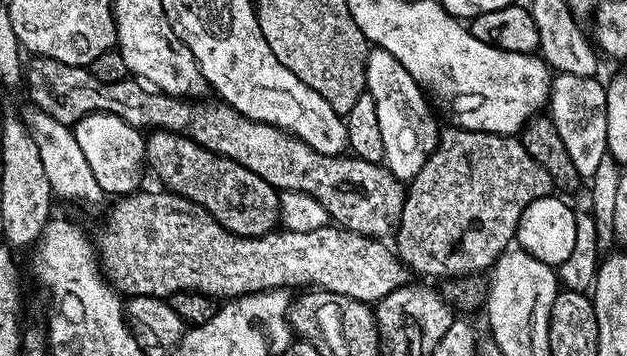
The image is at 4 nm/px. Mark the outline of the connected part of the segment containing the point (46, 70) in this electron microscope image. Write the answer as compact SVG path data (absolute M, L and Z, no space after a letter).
M38 56L30 60L32 62L28 61L25 66L25 89L35 101L32 102L34 109L45 112L58 122L78 122L85 113L84 102L88 111L117 112L131 126L187 135L197 144L249 168L249 172L257 172L261 180L280 192L305 192L320 202L327 209L330 221L342 229L383 240L388 237L387 233L390 235L399 225L399 218L403 215L405 186L386 165L343 154L322 154L300 138L294 138L264 122L254 122L252 118L246 118L241 112L218 101L172 98L170 94L158 93L135 80L99 82L85 66L70 66Z

